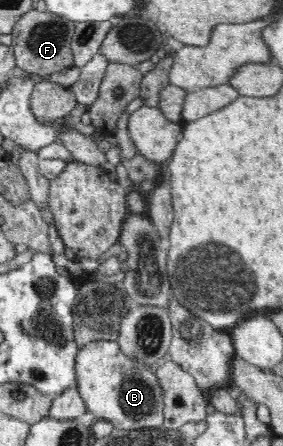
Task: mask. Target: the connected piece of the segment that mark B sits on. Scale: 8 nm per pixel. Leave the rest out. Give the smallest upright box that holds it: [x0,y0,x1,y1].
[73,341,164,430]

